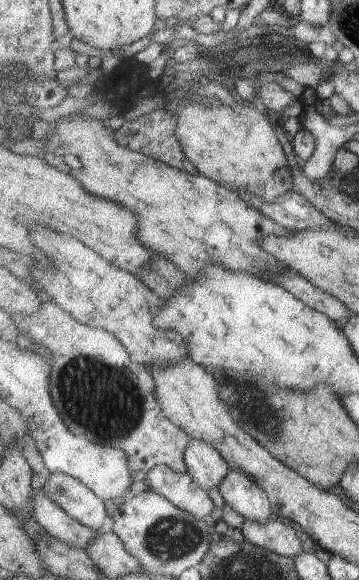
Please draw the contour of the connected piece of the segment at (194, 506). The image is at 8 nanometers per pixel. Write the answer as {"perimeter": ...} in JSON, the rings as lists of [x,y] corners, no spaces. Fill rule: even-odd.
{"perimeter":[[[167,464],[152,468],[144,481],[149,491],[165,496],[183,512],[194,514],[195,518],[205,520],[216,508],[207,490],[201,488],[188,472],[177,472]]]}

